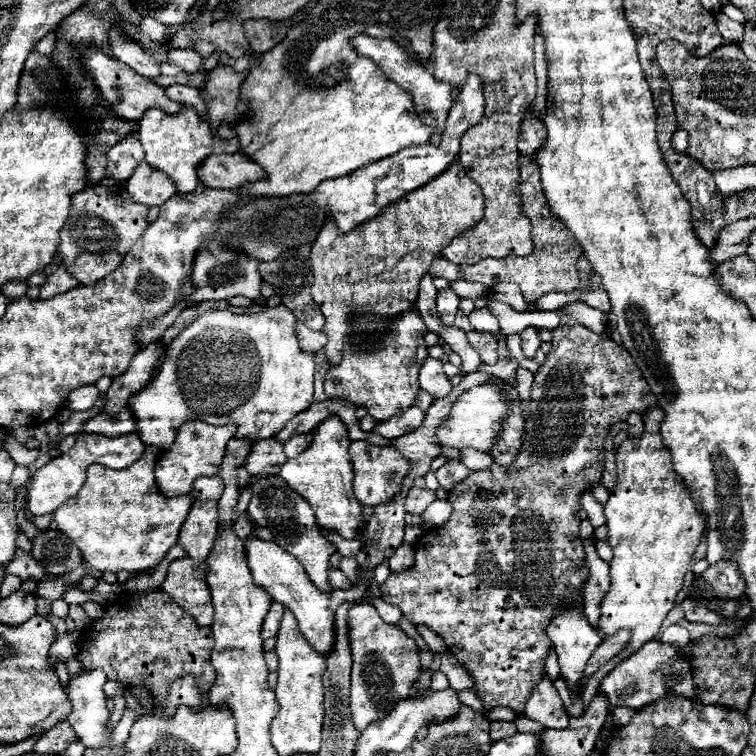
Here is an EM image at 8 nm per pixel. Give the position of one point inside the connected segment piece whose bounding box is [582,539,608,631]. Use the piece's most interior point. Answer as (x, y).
(593, 590)

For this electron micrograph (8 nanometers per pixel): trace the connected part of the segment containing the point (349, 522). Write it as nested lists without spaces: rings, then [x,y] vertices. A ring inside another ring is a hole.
[[[328,417],[314,429],[310,447],[282,465],[280,477],[314,507],[318,525],[322,529],[336,531],[344,539],[356,539],[364,531],[366,519],[362,515],[362,505],[358,499],[354,499],[352,491],[354,471],[348,455],[348,445],[350,439],[346,425],[338,417]]]

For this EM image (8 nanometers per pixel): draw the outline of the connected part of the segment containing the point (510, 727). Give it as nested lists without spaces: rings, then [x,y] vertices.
[[[492,721],[490,723],[490,737],[492,741],[500,741],[506,737],[512,737],[516,733],[516,725],[514,723],[506,723],[506,721]]]

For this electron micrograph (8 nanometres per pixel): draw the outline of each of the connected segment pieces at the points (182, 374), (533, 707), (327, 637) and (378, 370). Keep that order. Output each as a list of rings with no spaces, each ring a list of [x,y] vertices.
[[[284,305],[272,309],[266,307],[260,313],[250,315],[232,311],[206,311],[204,315],[200,315],[168,345],[164,369],[160,369],[158,377],[154,377],[146,385],[146,389],[134,395],[128,403],[136,419],[136,435],[140,437],[140,441],[144,445],[168,449],[178,427],[192,419],[212,425],[236,423],[236,438],[258,441],[274,437],[286,425],[286,421],[312,405],[314,355],[300,351],[294,325],[296,317]]]
[[[544,677],[530,693],[528,703],[524,705],[524,715],[542,723],[548,729],[564,729],[568,727],[568,713],[564,711],[562,699],[554,689],[552,681]]]
[[[250,537],[250,539],[246,539],[246,557],[248,557],[248,565],[250,565],[252,575],[254,575],[254,583],[264,587],[272,595],[274,601],[284,603],[294,613],[302,635],[322,655],[326,655],[334,645],[334,613],[336,613],[338,605],[342,605],[344,601],[358,601],[362,595],[369,595],[384,621],[390,624],[398,624],[402,617],[402,612],[397,607],[386,604],[383,599],[375,597],[370,590],[366,589],[365,585],[357,584],[356,587],[346,589],[346,591],[336,589],[332,593],[318,591],[316,585],[308,579],[306,571],[300,567],[298,559],[288,555],[276,543],[266,543],[266,541],[260,541],[256,537]]]
[[[414,309],[412,313],[402,313],[392,321],[392,327],[384,333],[384,339],[374,345],[362,345],[362,339],[356,337],[348,343],[344,351],[344,359],[338,367],[330,369],[330,379],[326,379],[324,389],[330,399],[350,401],[356,407],[368,409],[368,415],[374,417],[376,423],[384,423],[392,417],[400,417],[408,407],[416,405],[416,395],[420,391],[418,373],[420,363],[428,359],[428,345],[424,335],[428,327],[422,315]]]

